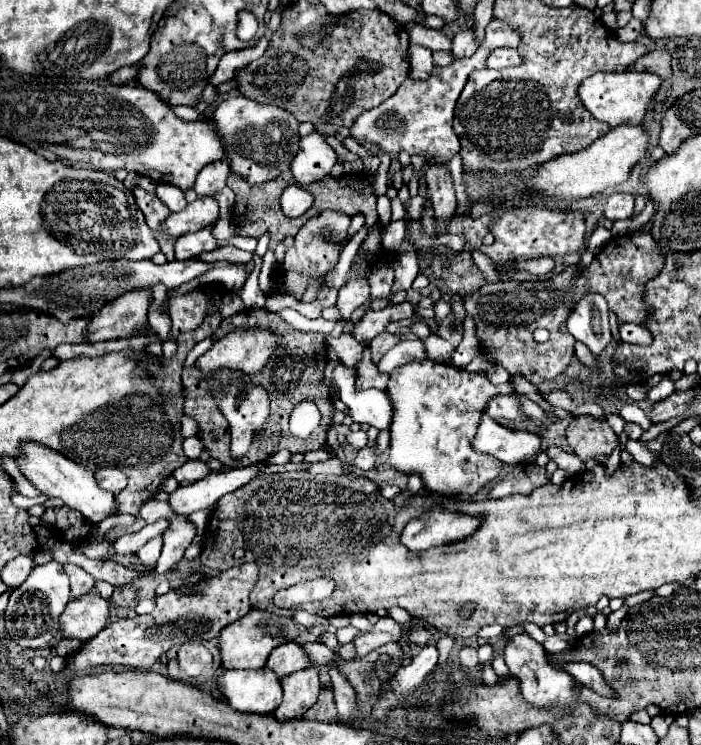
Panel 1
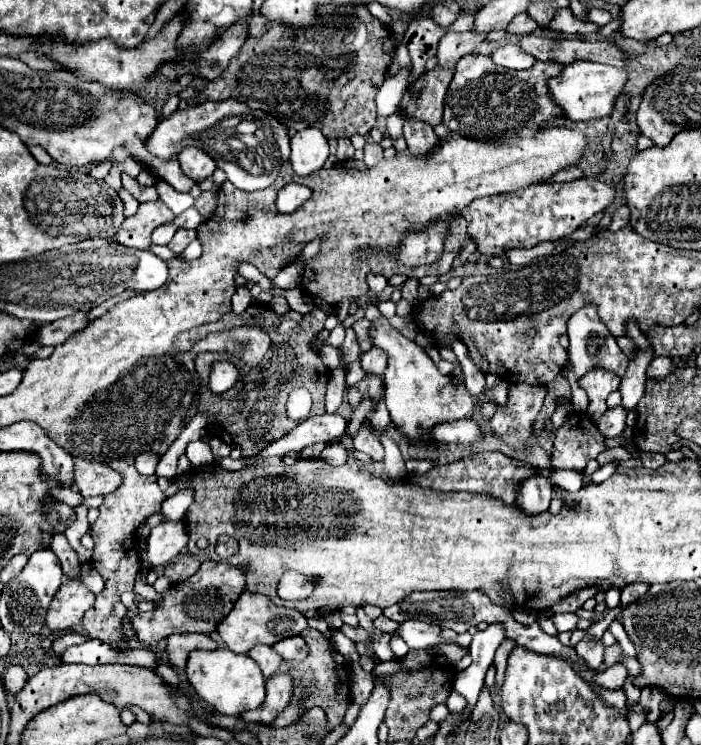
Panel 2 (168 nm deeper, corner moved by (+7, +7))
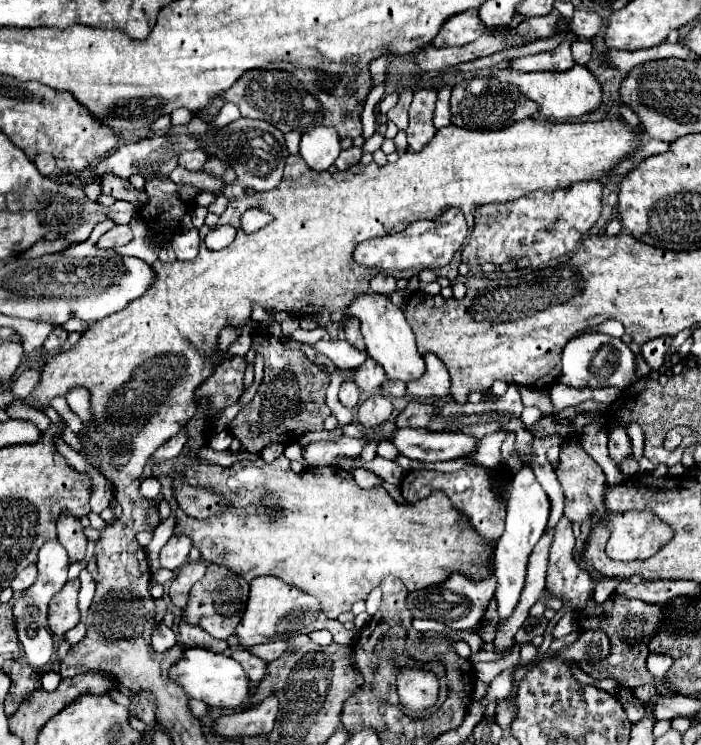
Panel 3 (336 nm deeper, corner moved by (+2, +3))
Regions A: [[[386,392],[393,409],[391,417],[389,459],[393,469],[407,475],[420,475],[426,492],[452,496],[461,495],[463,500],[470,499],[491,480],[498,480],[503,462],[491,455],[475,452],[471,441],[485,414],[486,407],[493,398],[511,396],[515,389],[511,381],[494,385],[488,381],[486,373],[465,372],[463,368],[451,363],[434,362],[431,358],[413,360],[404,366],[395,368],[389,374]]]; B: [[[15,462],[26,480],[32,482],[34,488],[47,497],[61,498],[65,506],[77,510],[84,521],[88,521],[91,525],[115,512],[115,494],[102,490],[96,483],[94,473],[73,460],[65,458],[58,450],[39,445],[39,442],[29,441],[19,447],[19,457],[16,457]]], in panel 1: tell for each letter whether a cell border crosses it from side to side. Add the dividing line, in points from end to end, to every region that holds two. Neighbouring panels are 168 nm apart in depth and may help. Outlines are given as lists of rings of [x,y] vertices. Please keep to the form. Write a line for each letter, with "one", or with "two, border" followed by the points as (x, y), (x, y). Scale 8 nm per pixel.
A: one
B: one

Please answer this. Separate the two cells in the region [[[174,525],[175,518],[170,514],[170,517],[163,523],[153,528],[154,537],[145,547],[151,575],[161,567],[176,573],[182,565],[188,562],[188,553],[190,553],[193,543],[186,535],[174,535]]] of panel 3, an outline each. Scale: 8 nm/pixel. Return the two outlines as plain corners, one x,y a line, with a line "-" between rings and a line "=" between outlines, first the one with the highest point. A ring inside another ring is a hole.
170,514
170,517
165,519
163,523
160,523
153,528
154,537
152,537
149,545
145,547
151,575
155,574
158,569
161,568
159,553
162,550
162,546
167,543
167,540
170,539
170,537
172,537
174,525
175,518
=
172,535
167,543
162,546
159,553
159,562
164,569
170,569
176,573
182,565
188,562
188,553
193,547
190,538
186,535

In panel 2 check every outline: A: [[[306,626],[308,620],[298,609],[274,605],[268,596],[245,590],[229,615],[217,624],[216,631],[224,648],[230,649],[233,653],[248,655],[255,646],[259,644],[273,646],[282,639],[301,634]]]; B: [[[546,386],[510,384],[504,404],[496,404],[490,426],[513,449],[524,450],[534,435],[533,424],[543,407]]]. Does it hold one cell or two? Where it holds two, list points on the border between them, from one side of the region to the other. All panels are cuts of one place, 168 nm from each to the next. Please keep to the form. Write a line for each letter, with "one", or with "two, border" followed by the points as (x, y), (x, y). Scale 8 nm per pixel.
A: one
B: one

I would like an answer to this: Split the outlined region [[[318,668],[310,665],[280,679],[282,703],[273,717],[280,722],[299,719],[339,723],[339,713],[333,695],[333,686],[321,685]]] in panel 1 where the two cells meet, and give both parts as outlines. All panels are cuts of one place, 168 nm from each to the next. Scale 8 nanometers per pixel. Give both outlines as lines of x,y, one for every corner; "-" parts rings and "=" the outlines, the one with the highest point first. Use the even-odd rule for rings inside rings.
310,665
280,679
282,703
274,710
273,717
280,722
302,719
305,712
318,701
321,683
318,668
=
327,683
321,685
318,701
305,712
302,719
309,721
324,721
327,723
339,723
339,713
333,695
333,686

